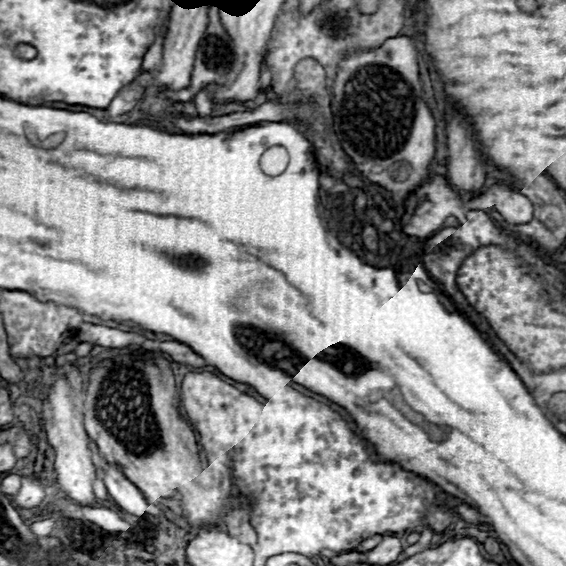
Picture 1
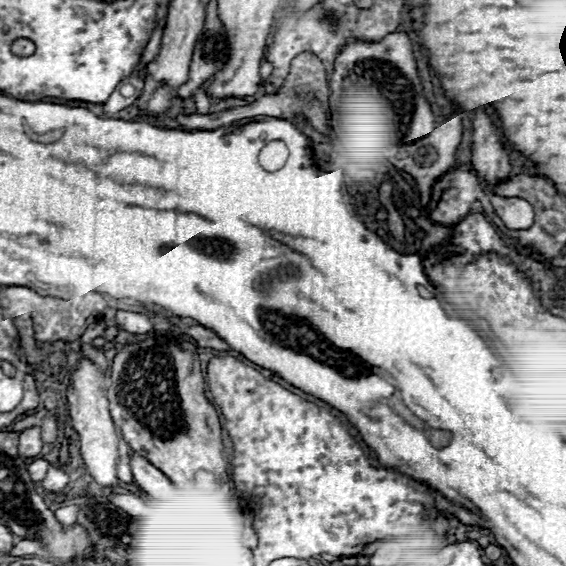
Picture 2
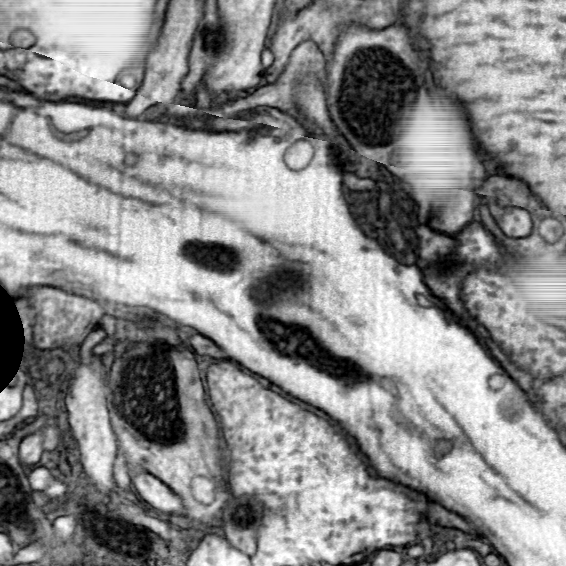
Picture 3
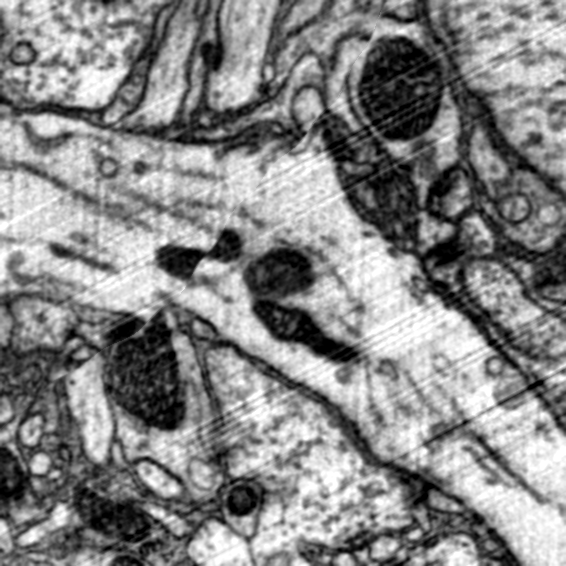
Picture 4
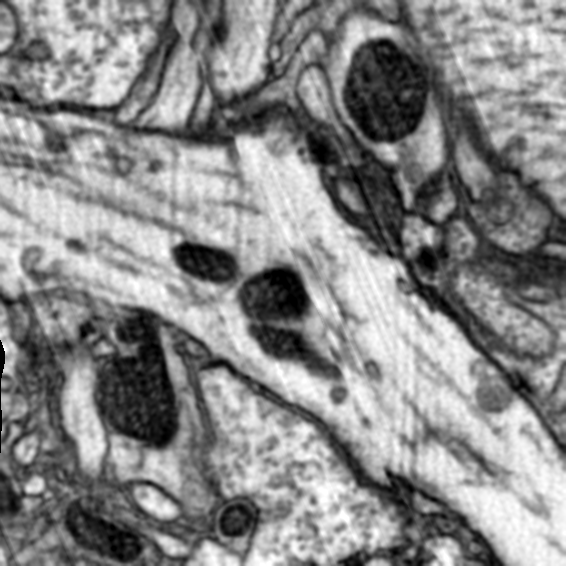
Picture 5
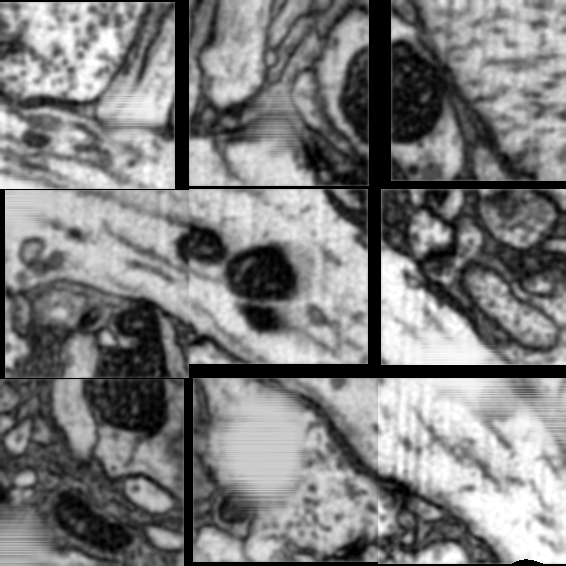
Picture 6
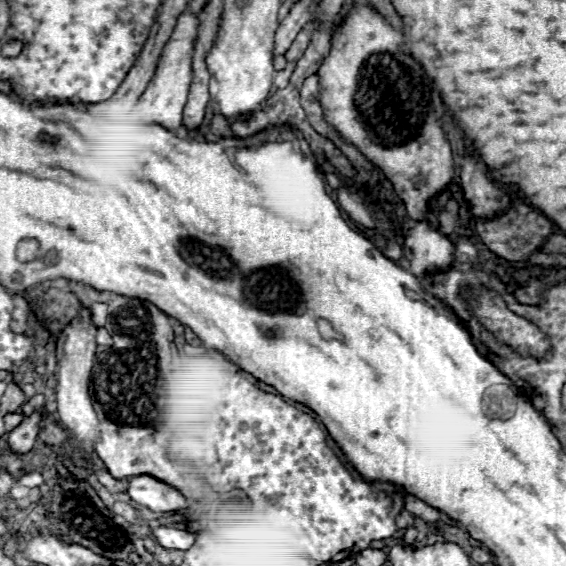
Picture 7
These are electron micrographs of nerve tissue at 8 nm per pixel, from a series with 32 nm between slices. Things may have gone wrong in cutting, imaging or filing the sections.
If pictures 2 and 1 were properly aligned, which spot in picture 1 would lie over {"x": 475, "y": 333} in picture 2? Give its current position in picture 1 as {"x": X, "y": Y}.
{"x": 474, "y": 328}

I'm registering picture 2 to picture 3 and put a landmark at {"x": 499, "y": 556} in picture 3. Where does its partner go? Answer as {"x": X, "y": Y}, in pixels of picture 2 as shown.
{"x": 500, "y": 547}

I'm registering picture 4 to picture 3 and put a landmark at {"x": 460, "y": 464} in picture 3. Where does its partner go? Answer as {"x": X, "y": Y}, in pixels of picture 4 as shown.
{"x": 459, "y": 449}

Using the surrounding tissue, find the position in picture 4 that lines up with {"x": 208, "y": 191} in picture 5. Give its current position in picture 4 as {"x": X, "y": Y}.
{"x": 192, "y": 193}

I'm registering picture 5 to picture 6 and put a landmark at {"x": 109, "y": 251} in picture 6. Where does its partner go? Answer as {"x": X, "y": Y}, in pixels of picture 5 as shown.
{"x": 110, "y": 259}

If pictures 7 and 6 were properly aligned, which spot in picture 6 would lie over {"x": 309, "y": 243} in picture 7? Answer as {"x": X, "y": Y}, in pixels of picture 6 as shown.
{"x": 299, "y": 229}

